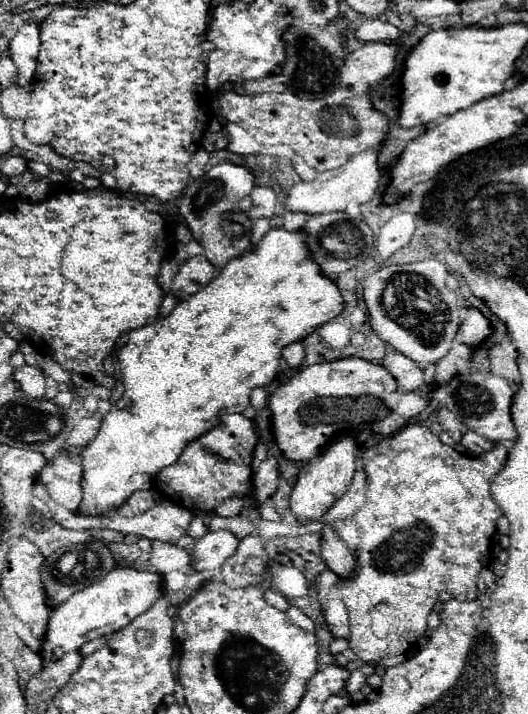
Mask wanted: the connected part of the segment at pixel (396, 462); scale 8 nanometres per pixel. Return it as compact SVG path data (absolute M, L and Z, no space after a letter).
M408 422L404 424L400 430L388 434L386 440L382 440L380 444L372 446L372 448L366 448L362 450L360 458L362 458L362 464L360 464L360 470L366 474L366 504L362 506L362 510L354 516L354 518L348 518L348 520L336 520L332 524L334 532L340 534L348 548L354 552L356 556L356 566L354 570L348 574L348 576L342 576L340 578L340 584L338 584L338 596L340 600L348 606L348 614L350 621L350 650L364 662L382 662L384 658L388 658L390 654L402 654L406 652L426 630L426 616L430 614L436 598L440 592L450 592L456 600L472 600L478 596L478 588L476 588L476 576L482 568L482 556L486 554L488 550L488 544L490 544L490 536L494 534L494 528L496 528L496 520L500 518L500 510L498 506L492 502L492 496L490 496L490 482L492 478L500 472L500 468L504 466L504 458L506 458L506 452L508 448L504 446L504 442L494 442L490 446L490 450L470 458L466 454L460 454L456 450L452 450L450 446L442 444L440 438L436 434L432 434L426 426L422 424L416 424L416 422Z

